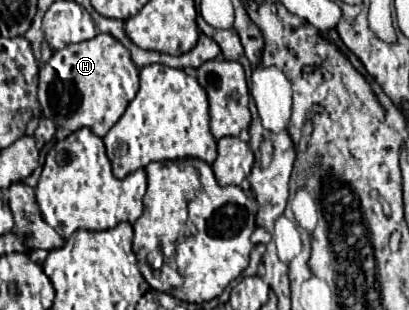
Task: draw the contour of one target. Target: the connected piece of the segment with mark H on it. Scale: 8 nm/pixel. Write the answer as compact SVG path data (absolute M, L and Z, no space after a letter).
M99 34L93 40L79 42L79 44L67 44L65 48L53 52L53 56L39 70L39 104L43 116L53 120L55 126L59 128L67 128L67 130L89 128L93 134L101 138L121 118L127 104L135 98L137 88L139 88L139 70L133 64L129 50L121 42L113 40L109 34Z

